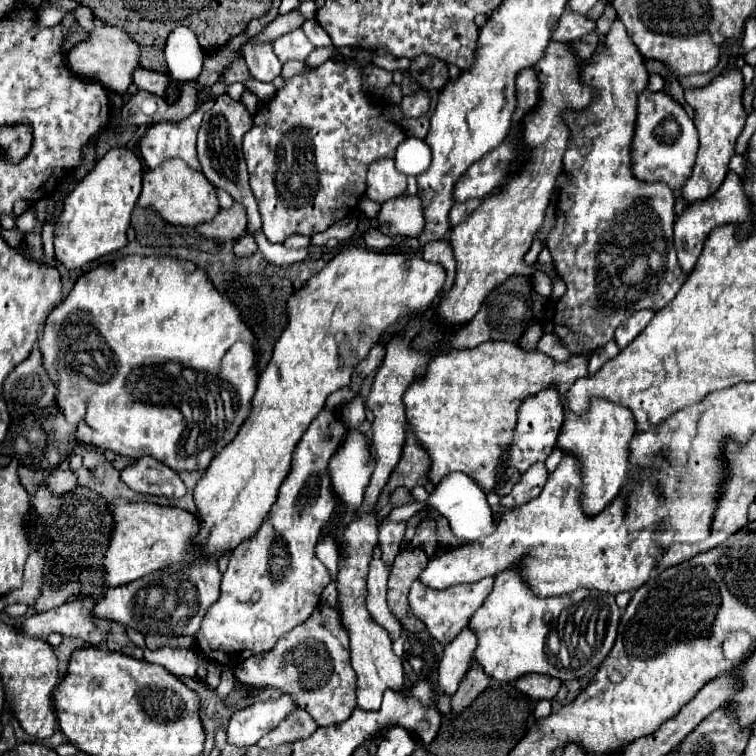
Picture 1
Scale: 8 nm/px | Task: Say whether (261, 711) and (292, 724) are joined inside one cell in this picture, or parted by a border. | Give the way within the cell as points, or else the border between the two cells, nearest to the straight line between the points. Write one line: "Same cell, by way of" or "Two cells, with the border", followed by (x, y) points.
Two cells, with the border (257, 745), (258, 740), (262, 736), (265, 736), (271, 729), (276, 728), (289, 713), (297, 709)

